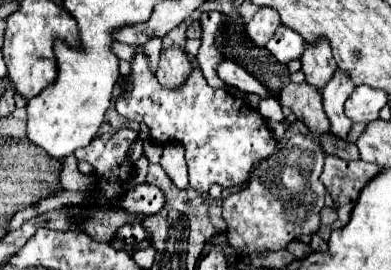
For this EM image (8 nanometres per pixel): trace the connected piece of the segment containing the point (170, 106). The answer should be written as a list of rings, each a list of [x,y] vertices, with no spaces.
[[[134,47],[134,59],[130,65],[132,73],[124,79],[132,89],[124,89],[116,99],[116,111],[126,119],[146,123],[152,139],[158,143],[182,143],[190,169],[190,185],[196,191],[206,193],[212,183],[220,183],[222,187],[242,185],[248,181],[252,167],[276,151],[274,135],[262,115],[256,109],[242,107],[224,89],[210,87],[200,67],[194,67],[178,89],[166,89],[150,69],[144,47]]]

